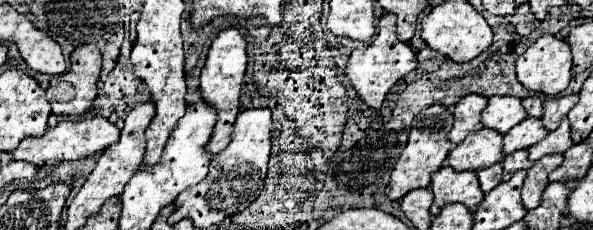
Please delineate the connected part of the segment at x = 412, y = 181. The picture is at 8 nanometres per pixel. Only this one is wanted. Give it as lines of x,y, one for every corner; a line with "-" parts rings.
433,104
429,108
425,108
421,114
417,114
411,134
409,134
409,142
401,154
401,158
397,160
393,172
391,172
391,182
387,186
387,198
391,200
401,200
407,192
415,190
415,188
427,188
431,182
431,174
437,172
449,152
453,150
453,144
449,140
449,130
453,126
453,112
449,112
445,106
441,104

